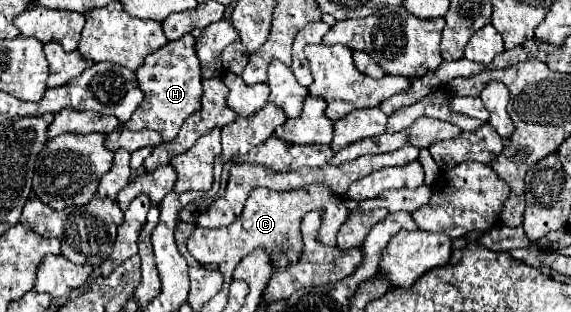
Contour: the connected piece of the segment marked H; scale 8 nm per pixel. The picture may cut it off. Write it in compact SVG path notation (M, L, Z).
M187 33L177 41L169 41L159 51L147 55L145 63L135 71L135 75L141 91L145 93L145 99L135 111L135 115L127 121L127 127L131 131L153 129L163 137L163 141L175 139L183 121L195 111L199 111L199 103L203 95L201 67L195 55L195 37Z

